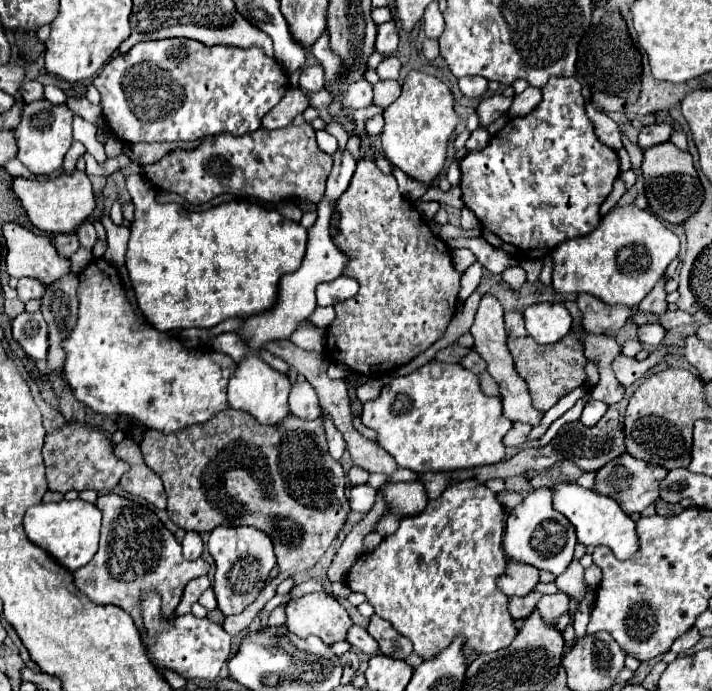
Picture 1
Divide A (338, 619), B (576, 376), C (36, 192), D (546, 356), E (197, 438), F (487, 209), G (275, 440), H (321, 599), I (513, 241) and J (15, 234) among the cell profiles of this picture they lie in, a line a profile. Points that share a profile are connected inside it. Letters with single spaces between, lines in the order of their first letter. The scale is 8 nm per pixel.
A H
B D
C
E G
F I
J

